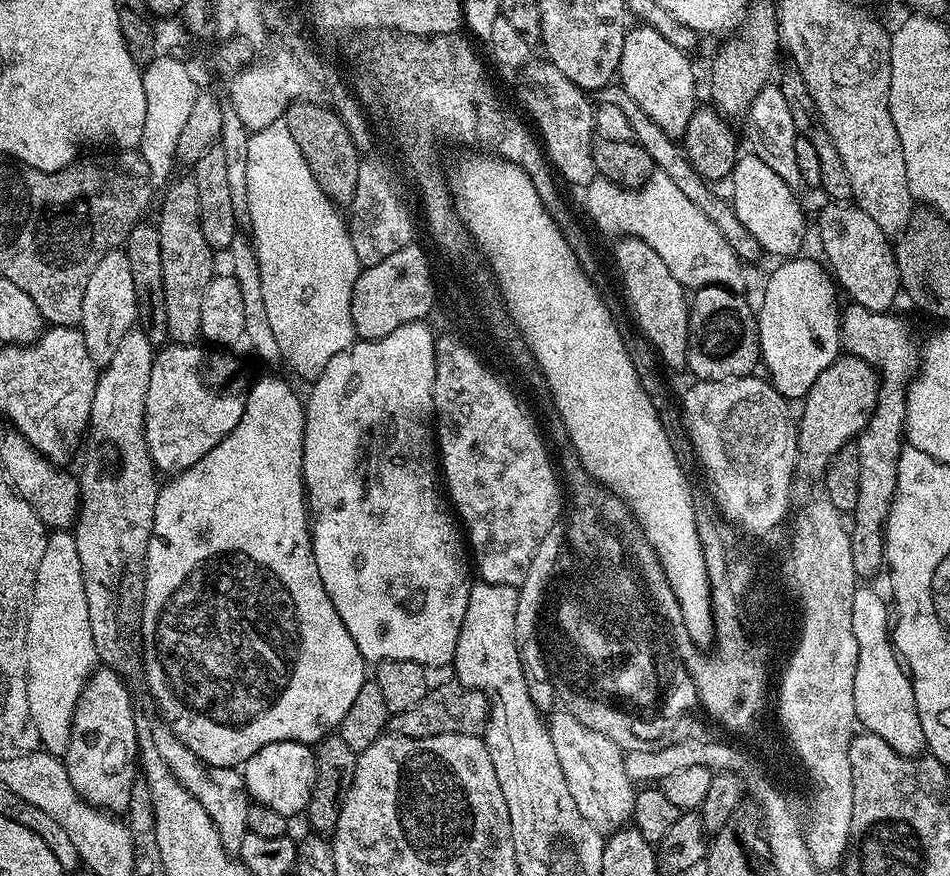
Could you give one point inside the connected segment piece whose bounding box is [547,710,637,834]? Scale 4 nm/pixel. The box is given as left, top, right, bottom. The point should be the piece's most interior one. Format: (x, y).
(594, 767)

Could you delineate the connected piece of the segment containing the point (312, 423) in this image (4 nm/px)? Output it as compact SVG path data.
M417 322L398 326L394 334L377 340L357 339L342 354L334 354L326 362L326 370L315 377L312 393L306 396L304 418L304 491L310 509L310 531L312 553L318 562L318 574L326 586L326 594L338 610L346 630L364 655L365 661L409 660L425 666L444 664L456 655L458 634L462 630L462 618L466 618L466 602L472 593L474 583L470 571L470 552L466 547L466 536L442 491L438 479L438 448L434 443L434 405L432 391L436 377L437 337L427 328L427 323Z

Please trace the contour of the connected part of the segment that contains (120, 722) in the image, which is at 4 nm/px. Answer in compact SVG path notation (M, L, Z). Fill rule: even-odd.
M97 667L84 683L74 710L68 751L62 759L81 798L95 808L124 814L130 806L131 784L138 775L138 717L132 713L132 700L123 678L114 669Z

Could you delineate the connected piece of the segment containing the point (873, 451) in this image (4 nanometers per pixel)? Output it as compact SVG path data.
M849 303L847 307L843 309L840 321L843 351L872 365L880 378L880 393L874 414L854 441L860 463L860 486L858 506L850 513L850 555L854 557L857 577L864 578L878 575L880 568L882 572L886 564L884 523L888 521L892 495L896 493L900 450L906 444L904 414L908 386L920 367L922 348L919 343L916 345L912 328L906 321L899 320L893 314L871 312L861 304Z

